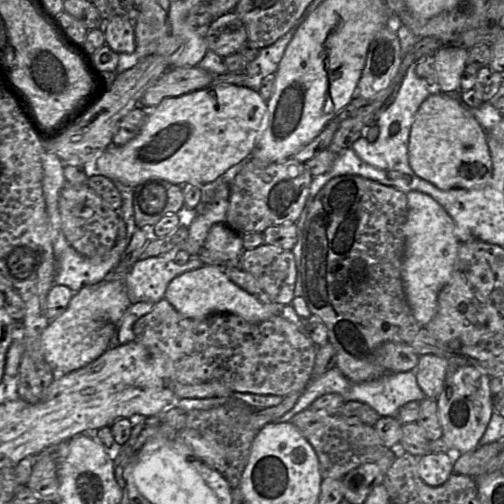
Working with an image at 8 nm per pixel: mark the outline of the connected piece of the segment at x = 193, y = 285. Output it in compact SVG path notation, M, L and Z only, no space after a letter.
M203 265L178 275L169 283L164 299L179 313L192 319L203 319L215 313L231 313L250 323L259 323L281 314L281 306L276 303L262 303L256 297L233 283L223 266Z

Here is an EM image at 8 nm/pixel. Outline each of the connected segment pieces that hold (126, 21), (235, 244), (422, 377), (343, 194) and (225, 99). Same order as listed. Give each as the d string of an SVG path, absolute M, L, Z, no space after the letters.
M127 16L104 19L106 44L117 53L132 54L136 50L134 23Z
M226 223L214 224L208 232L204 248L223 254L226 261L235 263L245 250L242 235L231 229Z
M433 354L421 355L414 371L417 383L426 398L435 399L441 394L446 380L448 359Z
M342 175L331 179L317 193L305 221L301 258L303 297L310 312L320 317L328 329L329 342L333 345L337 353L335 367L337 367L345 377L356 383L373 380L387 373L376 359L376 350L381 344L389 341L411 344L422 327L415 319L407 302L402 280L402 267L405 253L404 225L407 214L407 195L404 192L358 175Z
M217 85L181 96L167 97L148 111L140 133L122 146L111 144L96 159L99 174L133 188L150 179L163 179L173 184L211 184L229 168L248 160L267 124L267 101L252 88L237 85Z

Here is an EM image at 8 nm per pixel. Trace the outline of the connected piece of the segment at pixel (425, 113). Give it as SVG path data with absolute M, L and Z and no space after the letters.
M433 93L420 105L410 130L409 165L418 177L441 190L484 188L493 176L487 133L455 95Z

